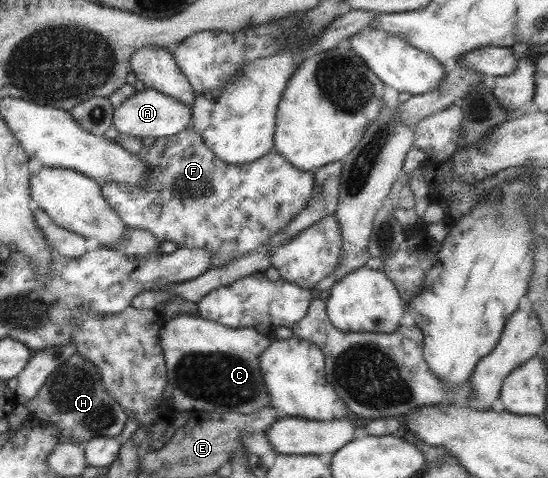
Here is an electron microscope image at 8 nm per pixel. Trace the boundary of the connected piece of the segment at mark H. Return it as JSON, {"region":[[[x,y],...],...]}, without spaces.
{"region":[[[74,353],[60,364],[43,383],[37,396],[24,404],[29,412],[57,427],[67,443],[85,444],[97,437],[119,438],[127,422],[127,413],[105,391],[97,367],[81,354]]]}

